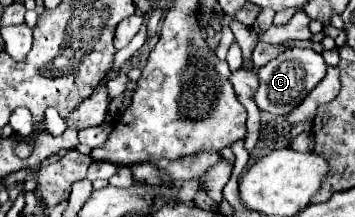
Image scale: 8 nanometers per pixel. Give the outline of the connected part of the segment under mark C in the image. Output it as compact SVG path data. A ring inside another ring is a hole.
M292 48L292 50L286 50L284 54L280 54L278 58L274 58L272 62L268 62L266 66L262 66L258 70L258 76L260 76L260 88L254 96L258 108L266 110L266 112L272 112L272 114L286 116L326 76L326 62L324 62L322 54L318 54L316 50Z

